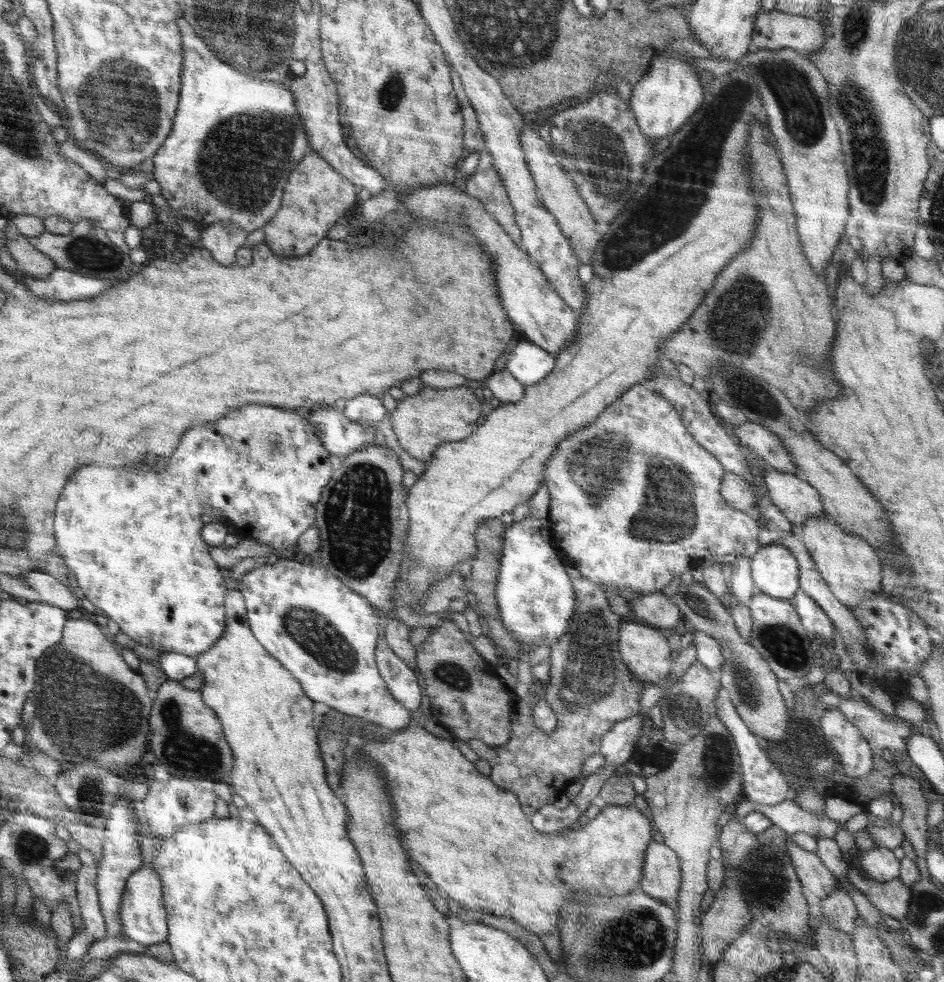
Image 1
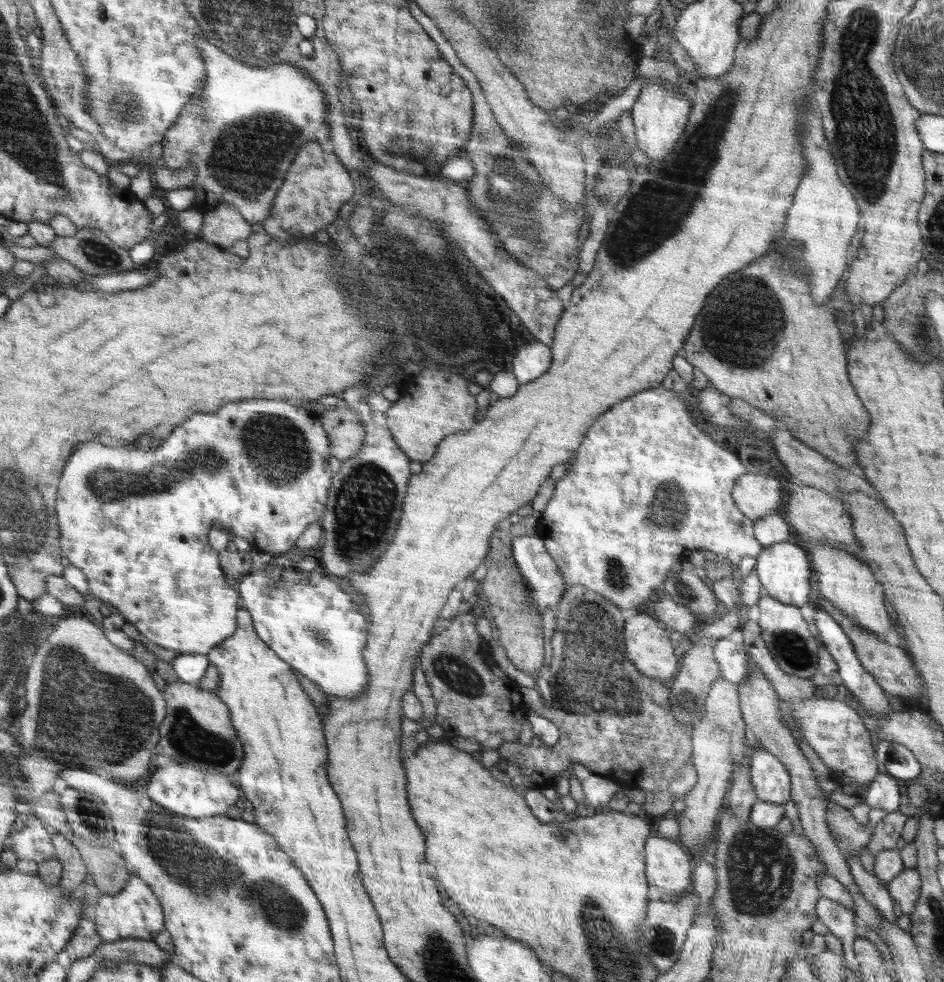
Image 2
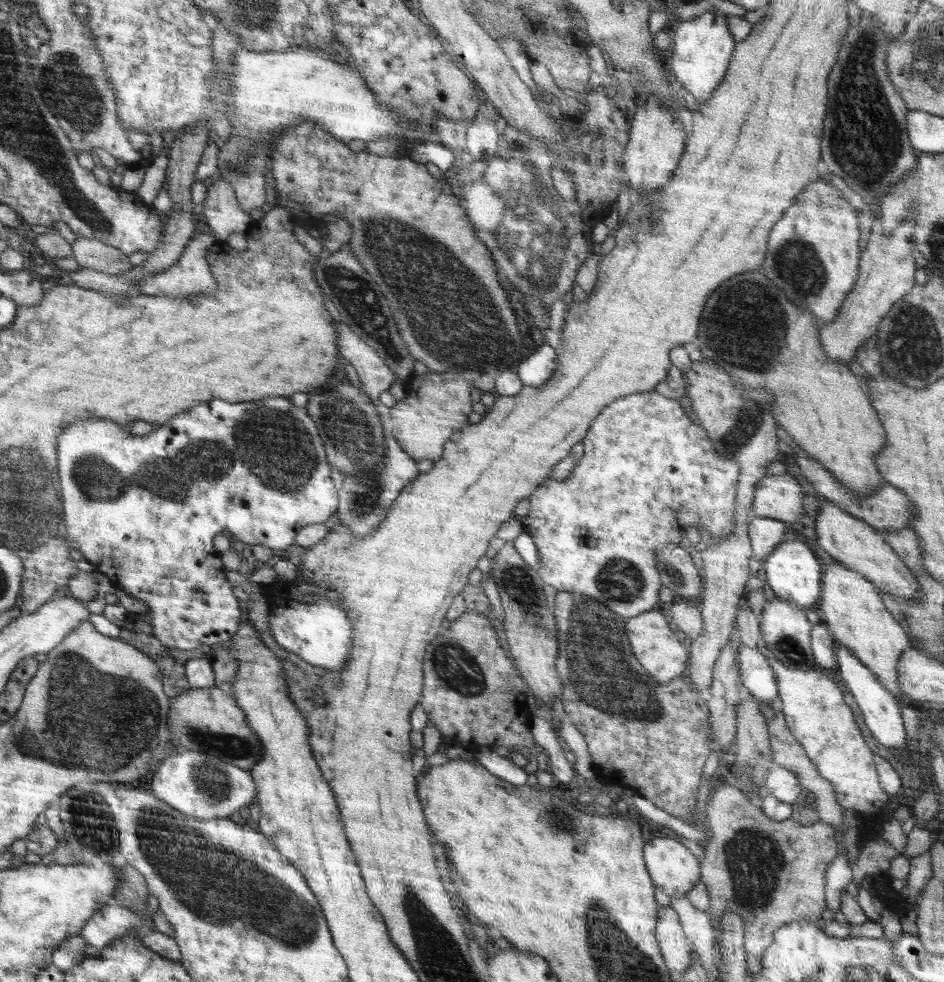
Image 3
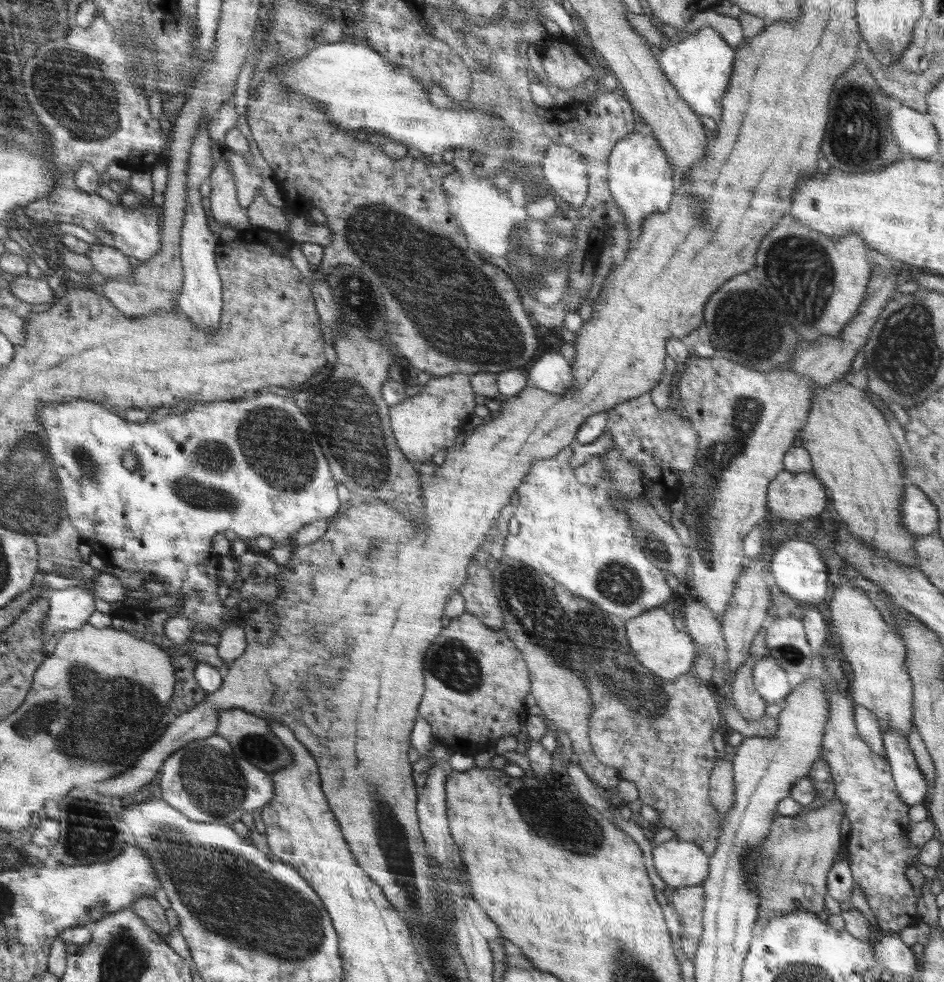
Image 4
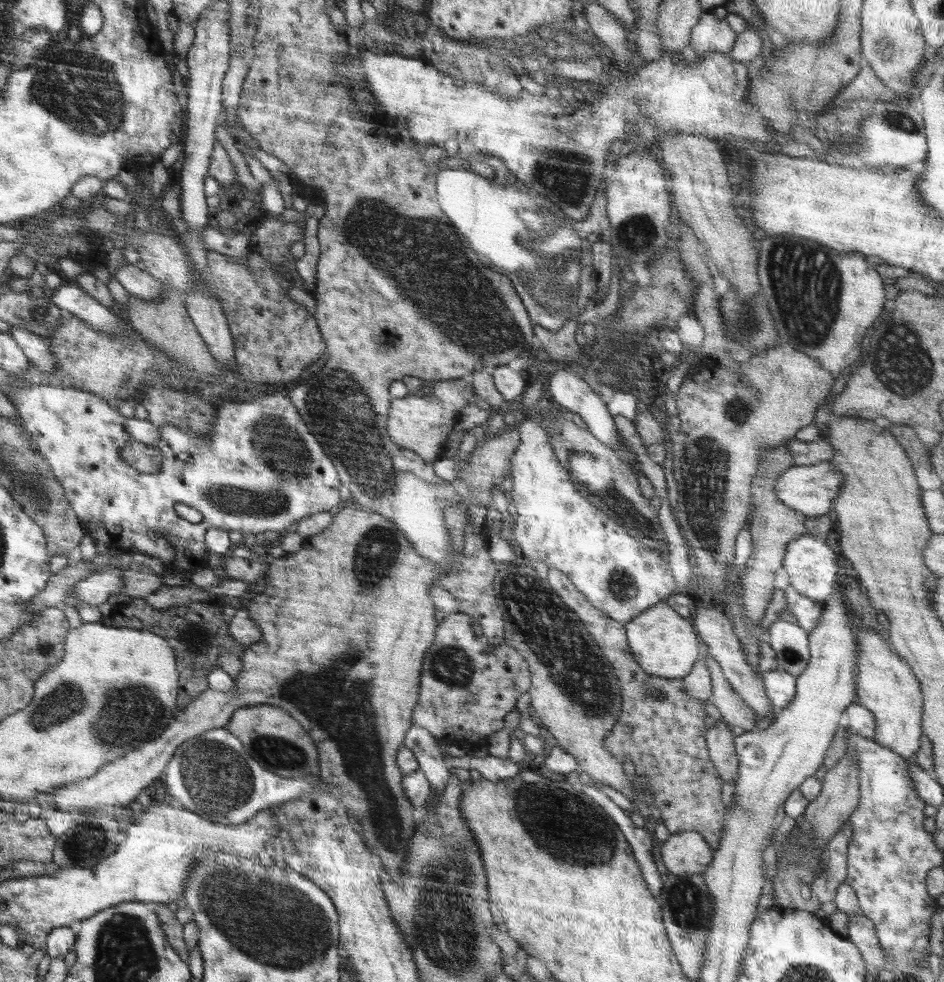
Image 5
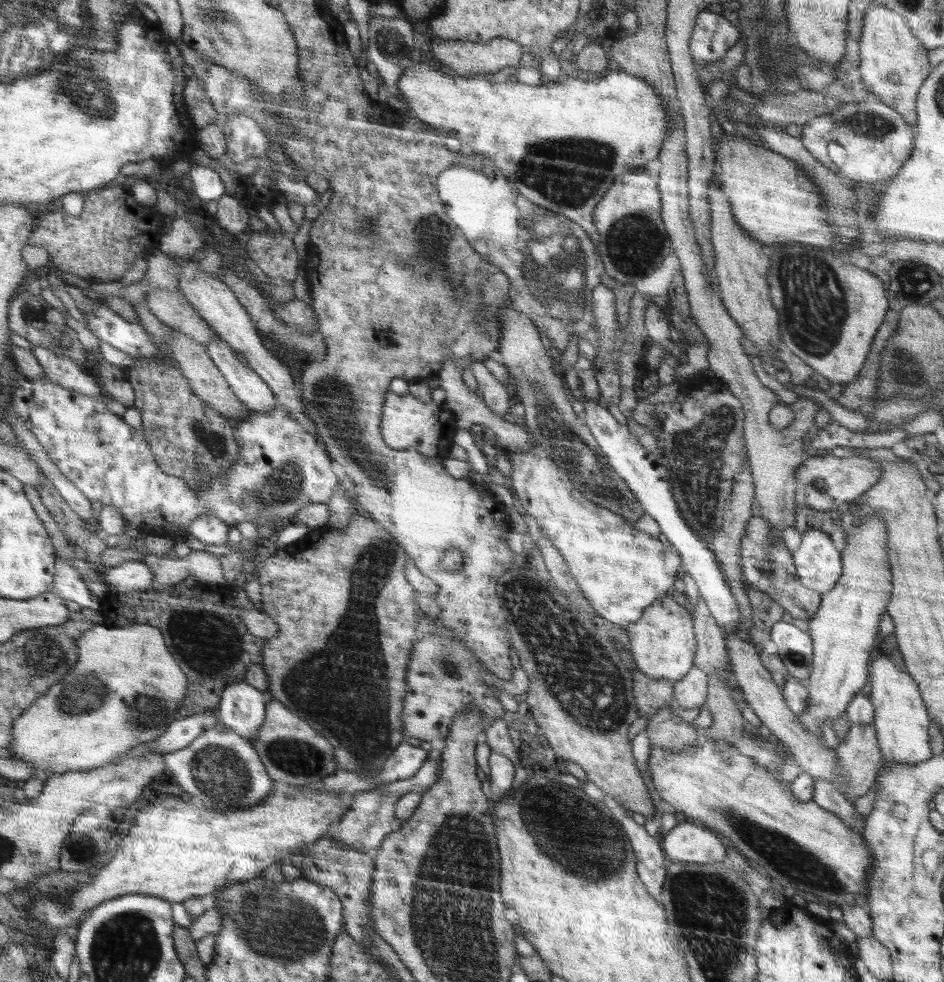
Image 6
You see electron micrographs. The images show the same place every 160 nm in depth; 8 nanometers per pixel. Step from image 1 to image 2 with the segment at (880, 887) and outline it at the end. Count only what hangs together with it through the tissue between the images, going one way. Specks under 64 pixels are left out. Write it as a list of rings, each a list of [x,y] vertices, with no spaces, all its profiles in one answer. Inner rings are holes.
[[[905,869],[889,881],[887,889],[900,906],[902,914],[910,914],[914,910],[921,889],[921,876],[918,869]]]

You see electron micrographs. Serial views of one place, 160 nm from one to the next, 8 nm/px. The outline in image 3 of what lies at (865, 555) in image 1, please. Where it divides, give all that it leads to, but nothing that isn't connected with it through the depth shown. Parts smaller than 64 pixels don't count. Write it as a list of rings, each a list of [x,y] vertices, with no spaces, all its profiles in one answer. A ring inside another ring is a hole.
[[[840,562],[824,565],[821,581],[821,595],[816,609],[822,622],[833,634],[836,645],[842,645],[848,652],[854,653],[862,665],[872,671],[876,680],[902,705],[904,701],[901,698],[904,695],[898,685],[898,662],[902,653],[912,647],[911,637],[886,611],[880,598],[881,588]]]

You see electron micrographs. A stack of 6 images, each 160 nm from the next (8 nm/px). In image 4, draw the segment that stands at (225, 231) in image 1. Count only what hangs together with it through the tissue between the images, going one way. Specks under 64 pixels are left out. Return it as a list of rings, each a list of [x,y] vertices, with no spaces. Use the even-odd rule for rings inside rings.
[[[225,157],[214,164],[207,182],[211,186],[210,210],[214,220],[243,232],[250,226],[251,218],[247,210],[237,202],[237,187]]]

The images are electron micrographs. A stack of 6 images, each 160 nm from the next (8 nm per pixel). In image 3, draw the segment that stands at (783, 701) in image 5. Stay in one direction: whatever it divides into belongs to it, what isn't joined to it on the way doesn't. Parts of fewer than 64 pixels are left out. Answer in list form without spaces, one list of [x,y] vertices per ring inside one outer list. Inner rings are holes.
[[[742,645],[741,680],[756,700],[771,702],[778,696],[778,682],[772,667],[763,654],[755,648]]]

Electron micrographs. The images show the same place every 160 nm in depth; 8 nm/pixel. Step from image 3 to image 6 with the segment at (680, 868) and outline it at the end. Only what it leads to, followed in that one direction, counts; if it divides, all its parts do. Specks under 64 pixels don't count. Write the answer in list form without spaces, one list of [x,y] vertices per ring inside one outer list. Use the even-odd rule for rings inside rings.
[[[682,818],[667,832],[662,846],[667,862],[688,864],[727,861],[724,840],[710,828]]]

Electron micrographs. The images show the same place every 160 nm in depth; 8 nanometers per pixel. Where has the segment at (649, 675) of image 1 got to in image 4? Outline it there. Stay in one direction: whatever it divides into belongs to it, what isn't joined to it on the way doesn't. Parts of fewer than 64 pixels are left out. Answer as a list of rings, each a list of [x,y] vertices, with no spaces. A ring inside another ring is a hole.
[[[662,606],[650,609],[648,612],[626,621],[629,644],[634,656],[645,668],[648,668],[663,681],[674,681],[681,675],[692,671],[692,662],[696,658],[694,639],[685,630],[678,632],[672,624],[672,616],[662,610]]]

